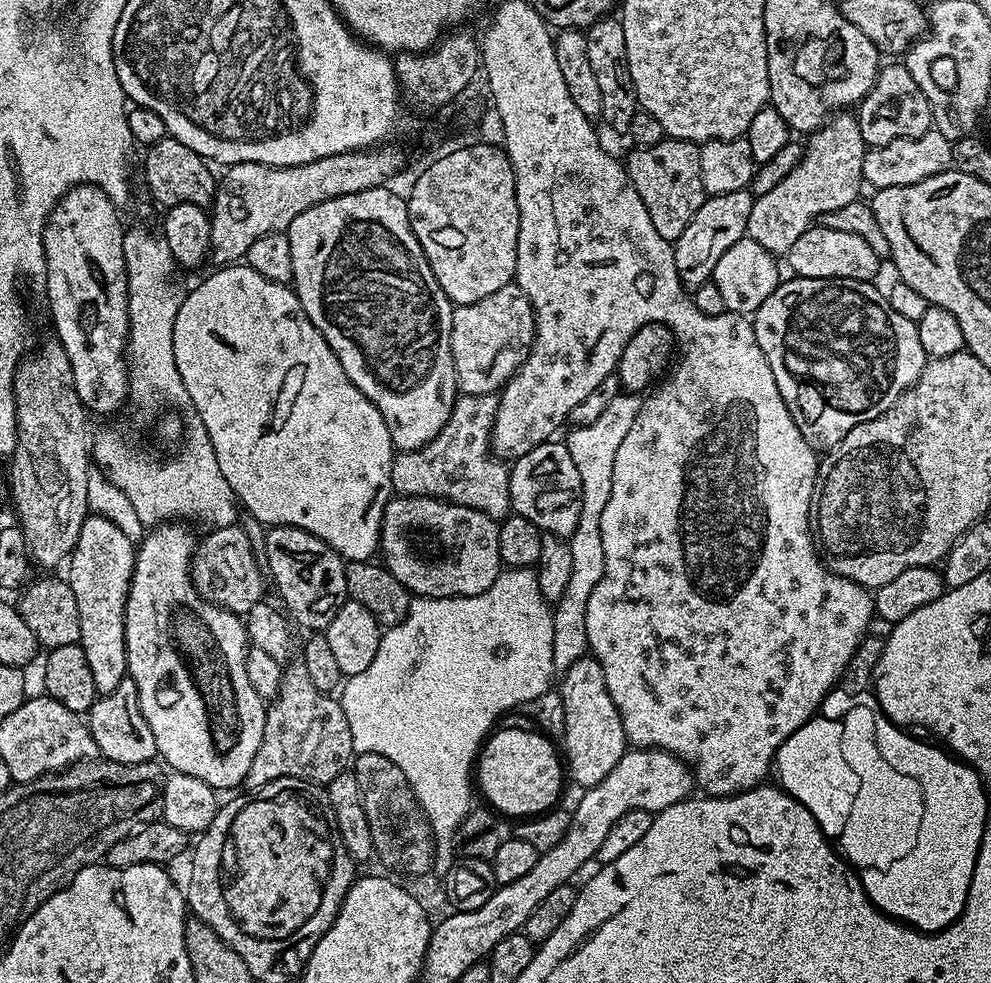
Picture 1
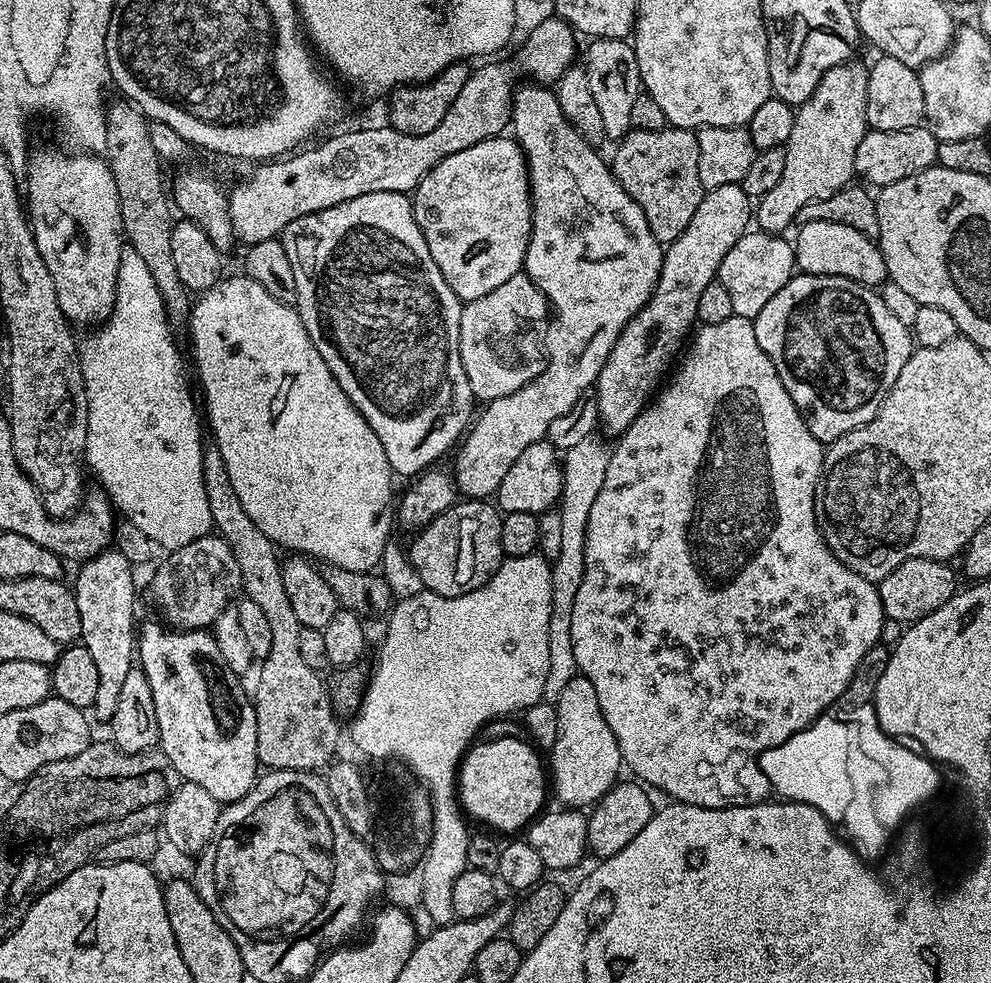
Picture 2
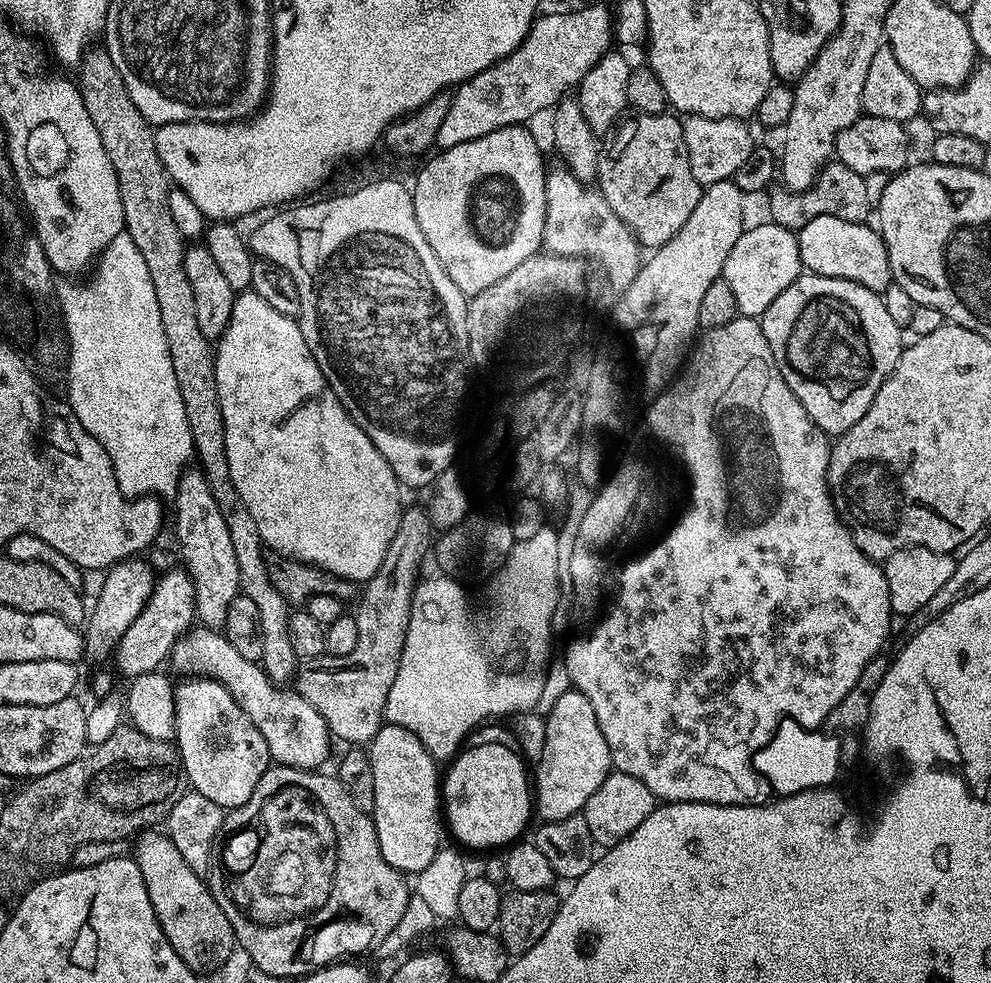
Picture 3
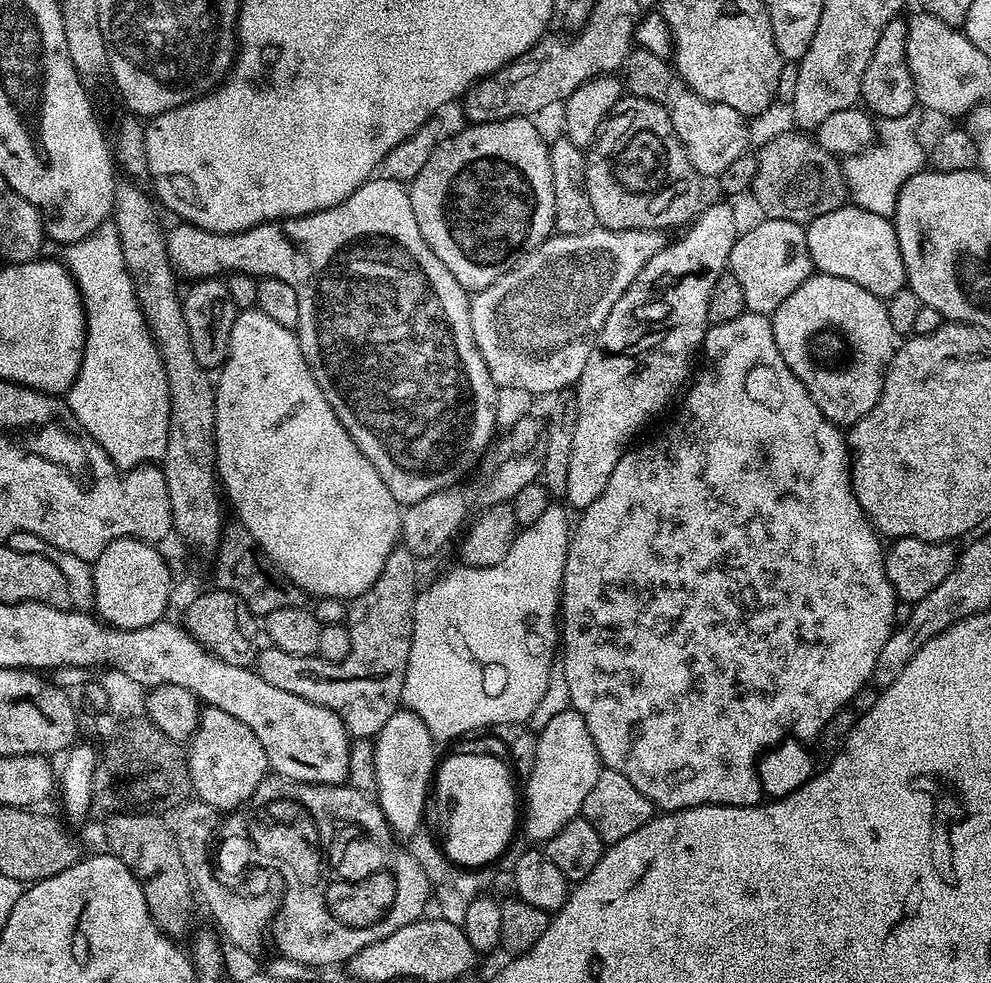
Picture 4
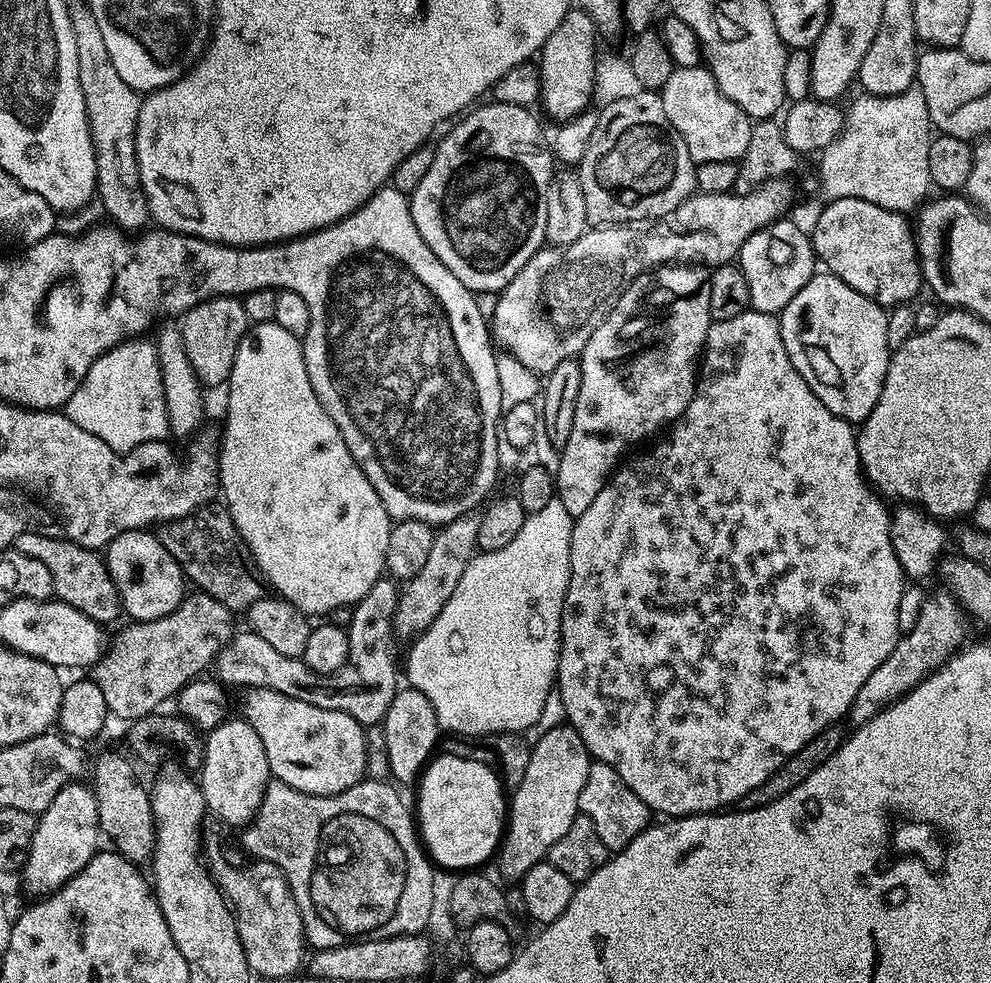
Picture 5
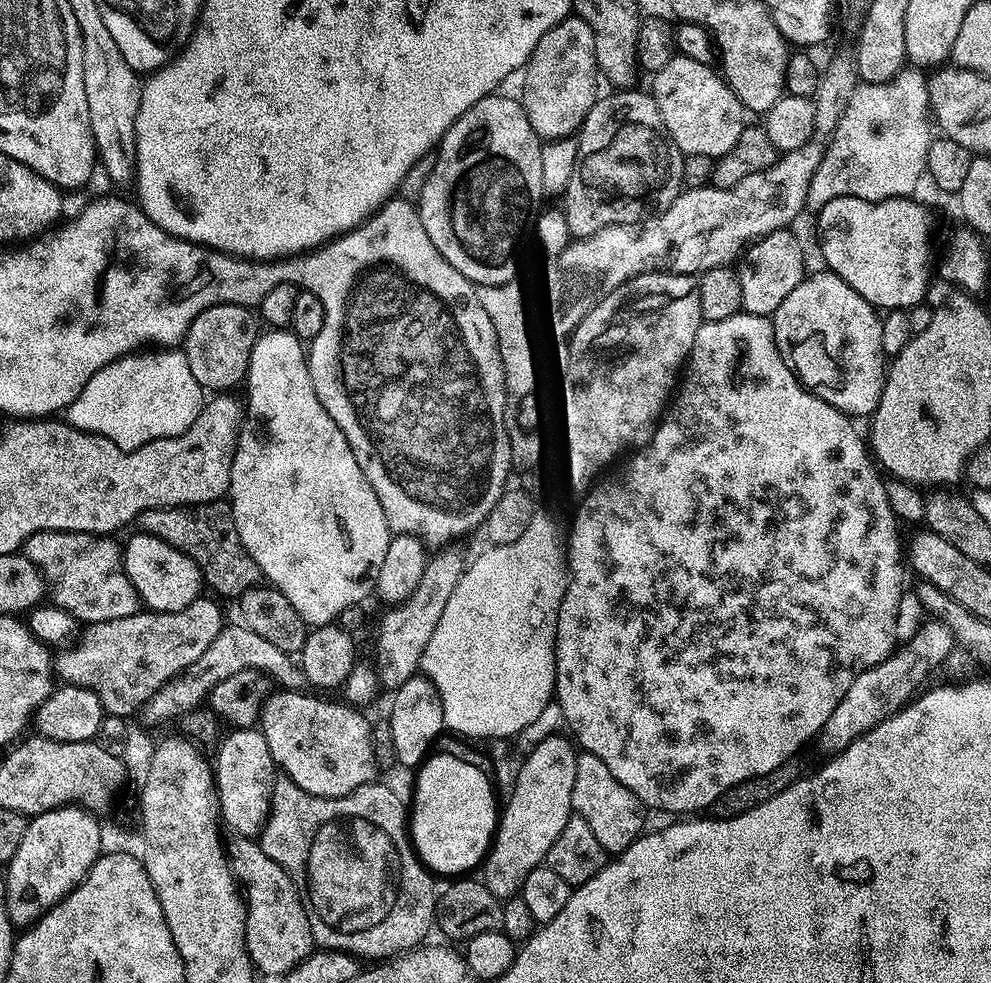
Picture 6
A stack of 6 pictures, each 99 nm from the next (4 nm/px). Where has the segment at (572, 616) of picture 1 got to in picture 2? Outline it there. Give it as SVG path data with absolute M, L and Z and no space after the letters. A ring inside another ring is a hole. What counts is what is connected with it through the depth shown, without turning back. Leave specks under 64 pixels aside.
M592 436L582 439L578 446L569 446L563 453L564 493L558 505L562 514L562 550L552 564L552 609L550 610L550 670L546 674L543 699L554 702L566 690L566 682L578 675L574 646L568 631L572 625L574 594L582 586L584 577L584 547L586 546L586 526L590 522L590 510L594 500L602 490L602 482L608 477L610 459L609 445Z

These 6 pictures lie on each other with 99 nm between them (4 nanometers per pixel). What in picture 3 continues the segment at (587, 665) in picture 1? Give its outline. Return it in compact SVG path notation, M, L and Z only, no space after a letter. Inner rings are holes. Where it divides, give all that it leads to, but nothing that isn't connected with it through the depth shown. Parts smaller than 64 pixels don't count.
M575 690L562 694L546 713L546 746L542 749L542 758L534 764L535 815L541 816L539 819L544 822L577 815L611 771L610 746L602 738L602 726L594 718L590 698Z

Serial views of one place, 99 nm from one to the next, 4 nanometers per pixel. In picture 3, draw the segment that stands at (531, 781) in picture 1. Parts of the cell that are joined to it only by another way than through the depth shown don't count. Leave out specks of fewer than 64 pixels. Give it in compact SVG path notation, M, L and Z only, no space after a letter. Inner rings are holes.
M480 745L474 746L473 748L465 747L463 751L459 753L447 765L448 773L446 771L442 776L442 812L446 817L446 828L447 831L452 831L462 843L468 848L500 848L503 849L505 846L511 845L513 842L519 841L520 836L524 832L524 827L528 824L528 819L533 819L534 816L534 792L530 787L530 772L528 772L524 767L526 767L526 761L523 756L520 755L516 748L507 748L506 746L500 745Z

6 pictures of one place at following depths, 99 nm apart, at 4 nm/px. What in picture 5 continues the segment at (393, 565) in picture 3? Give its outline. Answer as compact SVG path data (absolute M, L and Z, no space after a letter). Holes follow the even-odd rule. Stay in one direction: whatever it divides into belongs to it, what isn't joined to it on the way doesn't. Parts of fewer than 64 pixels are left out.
M381 578L378 582L374 582L374 586L370 586L368 593L352 609L348 660L337 672L331 672L328 676L310 670L303 659L274 650L270 642L258 638L258 634L251 630L243 630L242 633L239 631L232 638L230 642L232 660L236 664L244 660L244 680L248 688L269 688L290 698L310 702L310 706L322 706L326 710L342 710L342 714L350 714L350 718L365 726L380 724L398 691L396 684L398 637L394 631L394 621L401 593L397 581L392 578Z

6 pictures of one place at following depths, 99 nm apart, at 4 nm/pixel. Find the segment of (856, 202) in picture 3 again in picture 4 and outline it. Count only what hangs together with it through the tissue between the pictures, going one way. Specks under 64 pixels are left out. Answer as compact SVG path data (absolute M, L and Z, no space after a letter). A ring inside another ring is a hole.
M798 130L782 132L757 151L758 170L750 189L758 207L769 220L793 220L807 225L808 221L833 212L849 203L847 182L841 161Z

